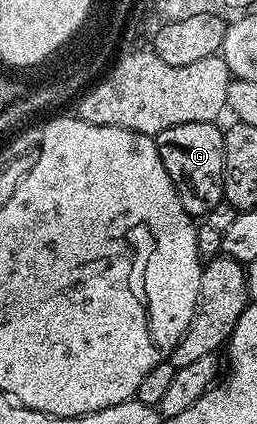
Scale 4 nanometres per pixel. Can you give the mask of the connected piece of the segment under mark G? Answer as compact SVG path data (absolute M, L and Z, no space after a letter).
M217 122L172 125L172 129L164 129L159 135L153 136L160 161L164 161L164 169L168 169L168 177L172 177L180 201L191 217L209 216L210 211L224 201L224 131L218 126Z

